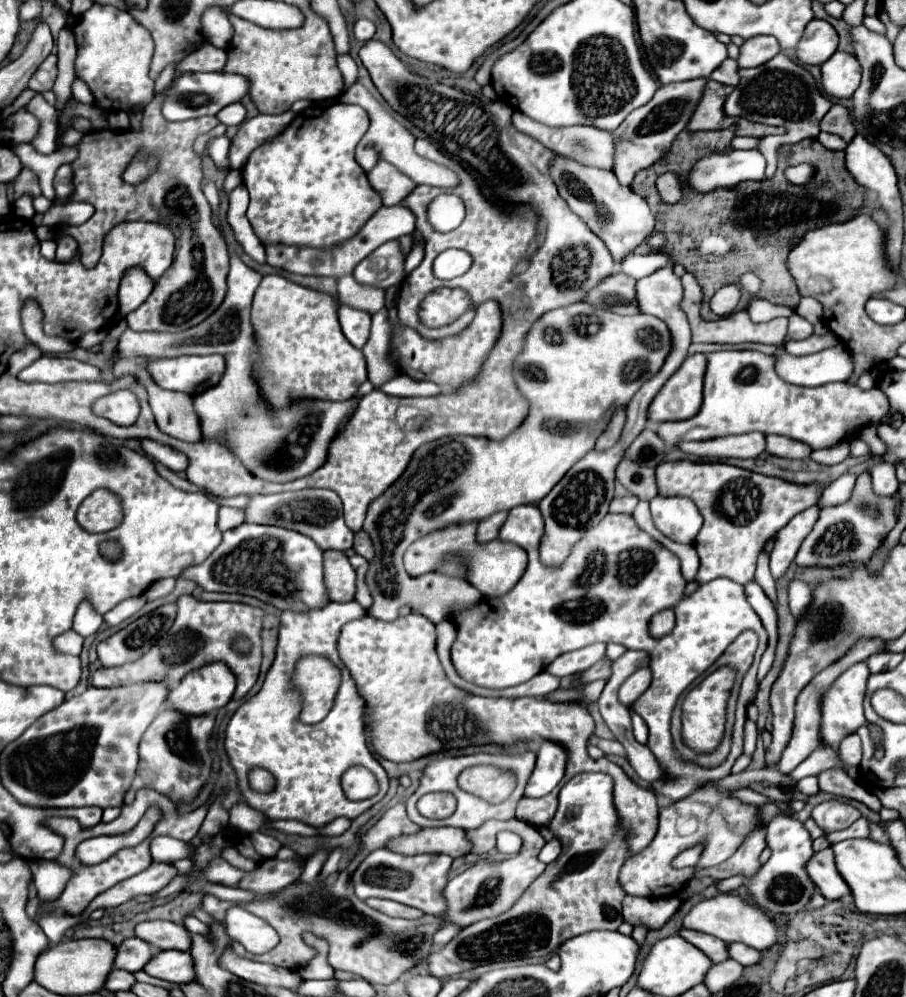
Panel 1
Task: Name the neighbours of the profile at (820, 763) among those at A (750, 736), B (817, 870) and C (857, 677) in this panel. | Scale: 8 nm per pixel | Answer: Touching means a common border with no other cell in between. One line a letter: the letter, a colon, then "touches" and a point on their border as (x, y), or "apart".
A: apart
B: apart
C: touches (829, 746)

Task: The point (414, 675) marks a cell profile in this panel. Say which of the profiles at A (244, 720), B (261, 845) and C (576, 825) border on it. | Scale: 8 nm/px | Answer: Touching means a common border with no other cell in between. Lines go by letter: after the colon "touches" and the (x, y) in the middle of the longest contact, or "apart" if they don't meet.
A: touches (347, 667)
B: apart
C: touches (578, 774)

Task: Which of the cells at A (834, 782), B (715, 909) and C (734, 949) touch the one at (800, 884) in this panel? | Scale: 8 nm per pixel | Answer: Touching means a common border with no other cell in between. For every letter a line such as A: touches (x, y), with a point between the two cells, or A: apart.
A: apart
B: touches (759, 907)
C: apart

